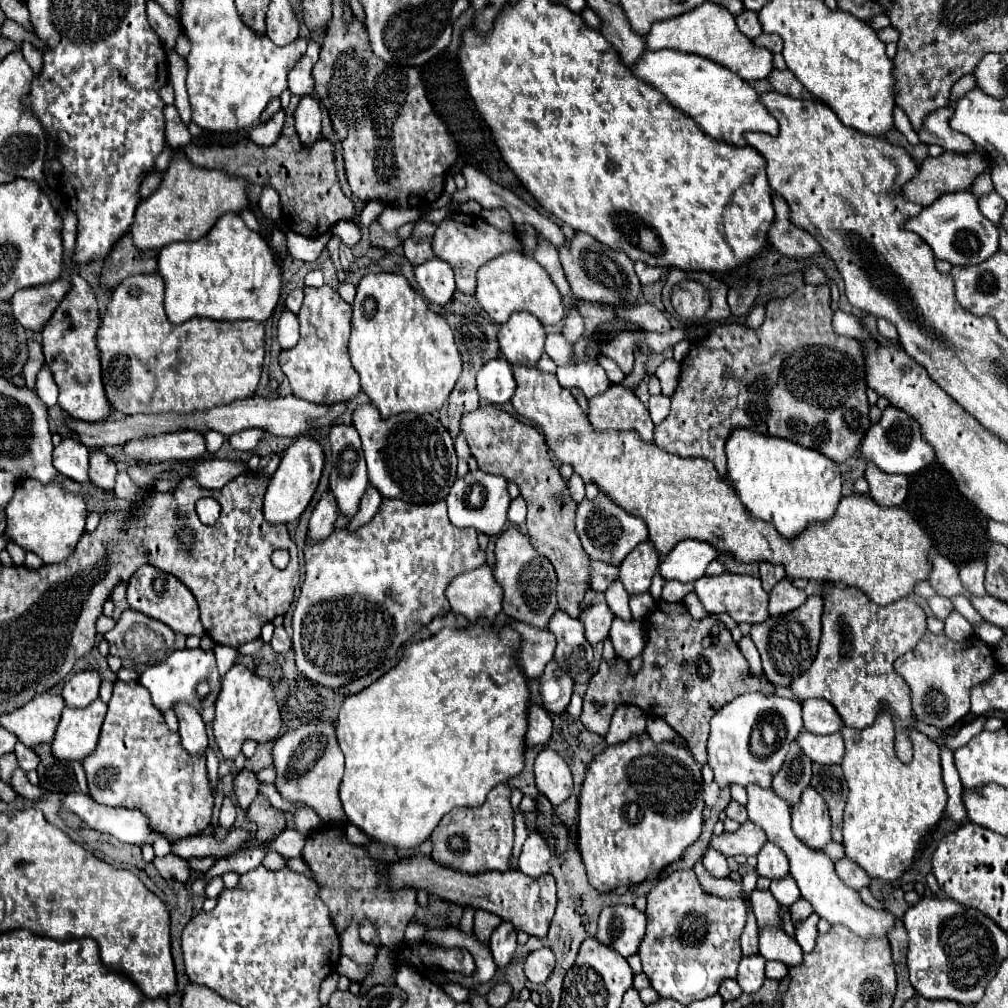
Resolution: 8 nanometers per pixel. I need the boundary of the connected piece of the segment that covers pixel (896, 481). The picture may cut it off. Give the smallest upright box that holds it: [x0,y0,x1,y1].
[865,465,907,505]

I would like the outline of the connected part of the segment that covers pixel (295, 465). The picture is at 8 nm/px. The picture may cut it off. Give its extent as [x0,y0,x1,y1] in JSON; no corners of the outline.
[263,437,323,525]

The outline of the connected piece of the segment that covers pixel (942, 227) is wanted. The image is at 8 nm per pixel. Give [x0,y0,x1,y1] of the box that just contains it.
[905,191,999,265]

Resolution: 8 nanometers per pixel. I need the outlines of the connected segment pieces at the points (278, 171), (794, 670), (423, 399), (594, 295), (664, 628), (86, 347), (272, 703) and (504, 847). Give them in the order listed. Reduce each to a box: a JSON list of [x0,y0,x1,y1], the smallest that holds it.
[[185,117,355,237],[751,595,823,687],[349,273,461,417],[559,233,641,307],[623,603,773,765],[41,273,111,423],[213,663,281,759],[431,783,513,875]]

